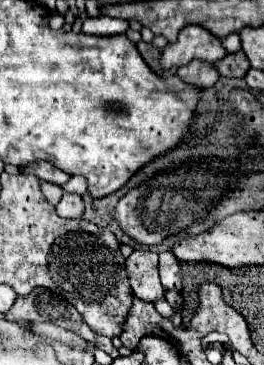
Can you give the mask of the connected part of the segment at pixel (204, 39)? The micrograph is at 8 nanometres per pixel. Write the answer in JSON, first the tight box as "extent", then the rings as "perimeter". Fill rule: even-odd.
{"extent":[162,24,228,70],"perimeter":[[[190,24],[186,28],[180,30],[178,40],[174,44],[168,44],[162,52],[162,68],[170,70],[170,68],[180,68],[190,64],[194,58],[204,60],[204,62],[218,62],[220,58],[224,58],[228,52],[226,48],[220,44],[220,38],[216,38],[214,34],[210,34],[208,30],[204,30],[202,26]]]}

